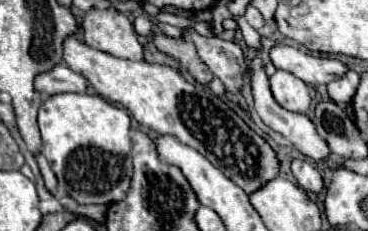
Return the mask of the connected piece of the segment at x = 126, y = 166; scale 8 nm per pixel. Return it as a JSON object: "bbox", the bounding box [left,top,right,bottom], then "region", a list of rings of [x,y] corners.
{"bbox":[38,93,132,205],"region":[[[58,93],[42,101],[38,111],[38,127],[42,133],[42,153],[48,159],[52,171],[58,177],[58,185],[64,185],[66,193],[78,203],[102,203],[110,205],[126,197],[130,177],[132,177],[132,157],[130,157],[130,115],[100,95],[88,93]]]}

